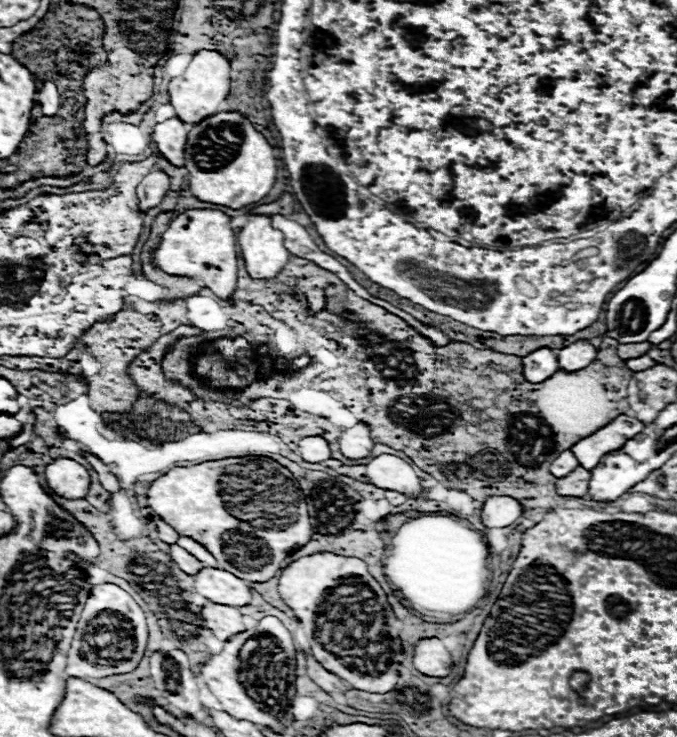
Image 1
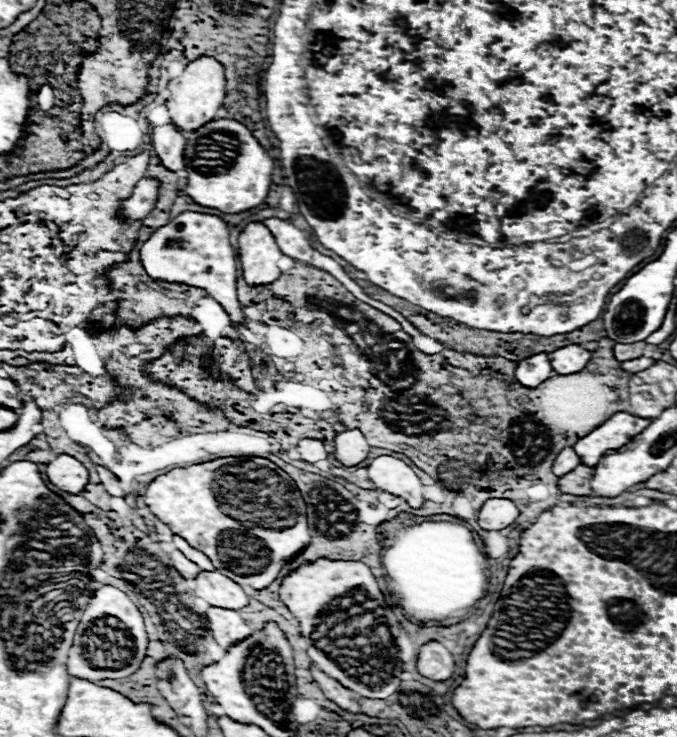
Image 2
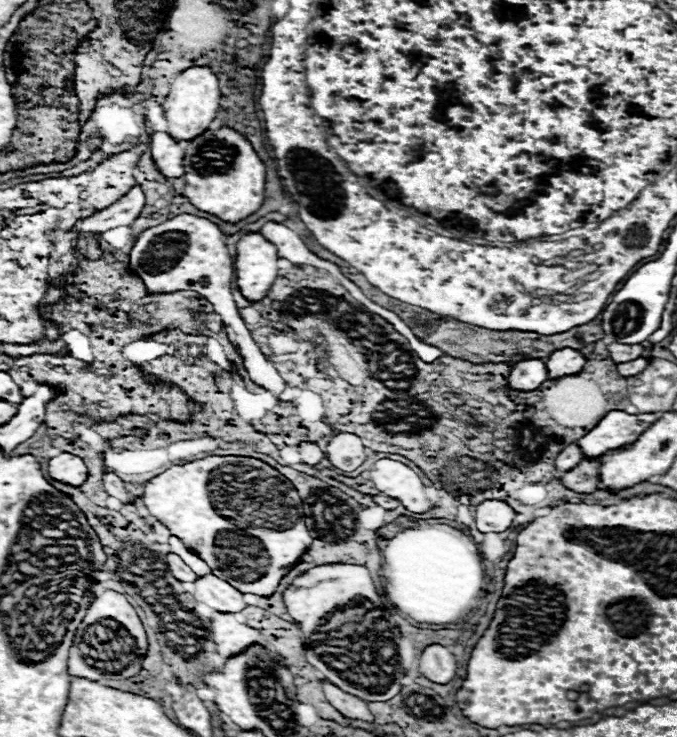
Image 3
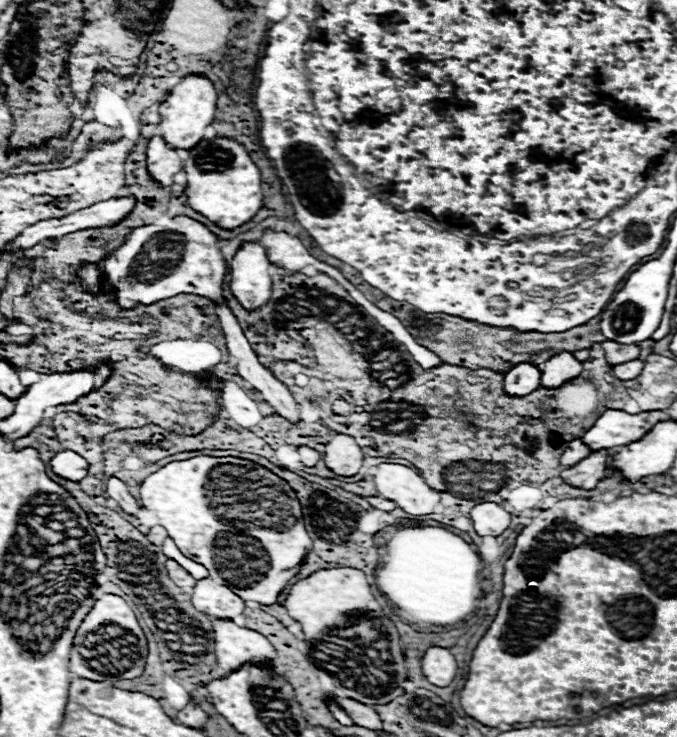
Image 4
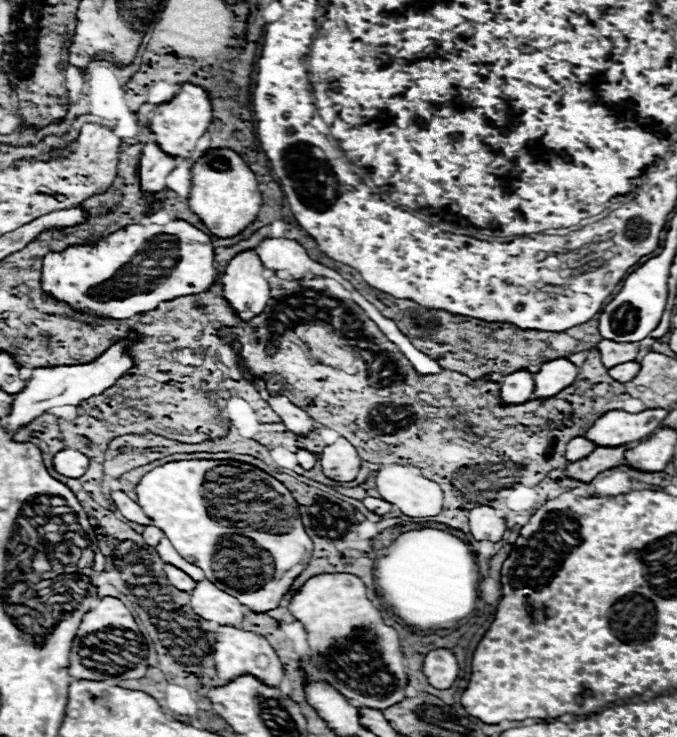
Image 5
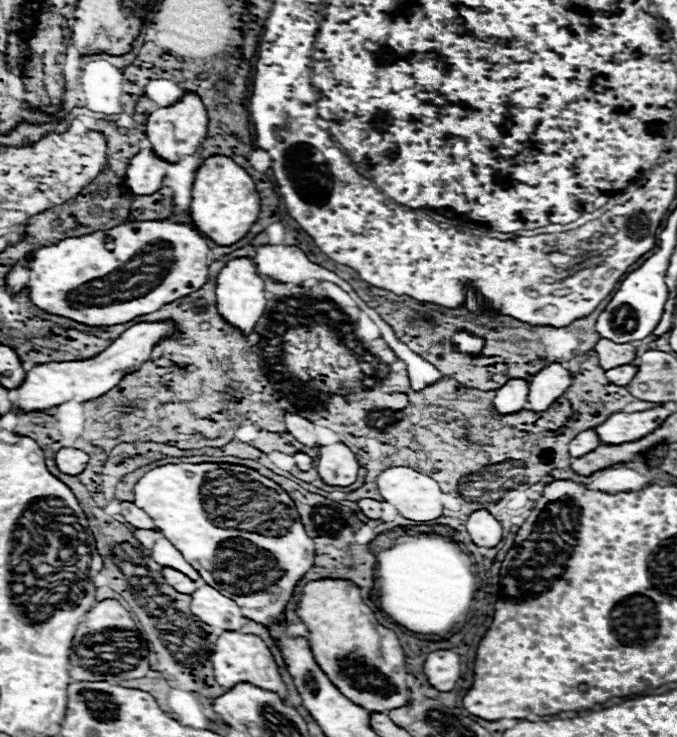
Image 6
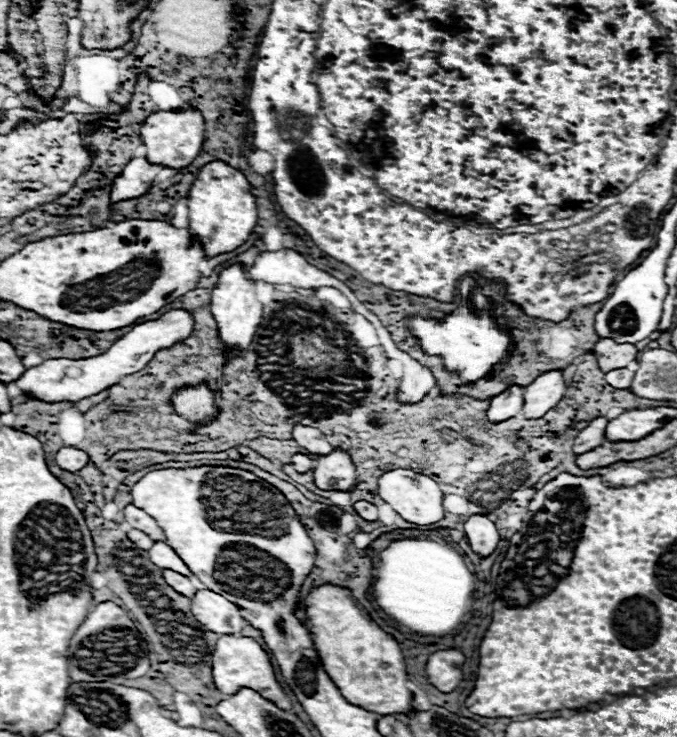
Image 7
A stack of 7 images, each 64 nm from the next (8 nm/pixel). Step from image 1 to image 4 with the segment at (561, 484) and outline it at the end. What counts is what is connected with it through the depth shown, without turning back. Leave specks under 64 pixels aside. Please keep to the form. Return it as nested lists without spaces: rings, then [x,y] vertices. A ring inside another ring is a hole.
[[[598,450],[592,452],[588,458],[576,462],[574,466],[562,470],[562,478],[572,484],[572,486],[580,486],[580,488],[596,488],[598,480],[602,480],[606,476],[606,460],[608,456],[612,456],[610,450]]]

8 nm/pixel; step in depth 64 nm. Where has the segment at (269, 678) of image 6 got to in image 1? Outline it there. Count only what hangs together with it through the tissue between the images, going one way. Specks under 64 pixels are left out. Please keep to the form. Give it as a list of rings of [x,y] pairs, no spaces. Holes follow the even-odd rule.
[[[208,602],[202,608],[202,618],[206,622],[206,628],[210,628],[214,636],[222,642],[232,638],[232,634],[242,634],[246,630],[244,616],[234,606]]]

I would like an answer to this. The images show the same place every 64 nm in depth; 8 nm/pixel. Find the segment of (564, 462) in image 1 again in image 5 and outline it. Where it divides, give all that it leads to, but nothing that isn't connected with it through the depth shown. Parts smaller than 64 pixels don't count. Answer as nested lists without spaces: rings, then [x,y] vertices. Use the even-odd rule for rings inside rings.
[[[576,436],[572,438],[572,442],[568,442],[566,446],[566,460],[568,462],[576,462],[578,458],[584,458],[588,456],[592,450],[596,448],[596,444],[584,436]]]

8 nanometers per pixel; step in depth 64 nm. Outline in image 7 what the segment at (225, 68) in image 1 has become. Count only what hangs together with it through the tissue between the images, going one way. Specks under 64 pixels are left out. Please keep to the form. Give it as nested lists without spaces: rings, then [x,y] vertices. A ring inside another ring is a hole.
[[[184,110],[184,112],[154,112],[150,114],[142,128],[140,128],[142,144],[146,146],[146,160],[150,164],[160,164],[172,170],[188,168],[202,150],[204,142],[204,120],[198,110]]]

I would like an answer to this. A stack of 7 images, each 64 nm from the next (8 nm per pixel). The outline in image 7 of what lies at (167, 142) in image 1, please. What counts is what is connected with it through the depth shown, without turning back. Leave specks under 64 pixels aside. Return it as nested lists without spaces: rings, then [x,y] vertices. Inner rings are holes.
[[[134,158],[128,162],[128,166],[122,170],[120,176],[114,178],[112,190],[110,190],[110,202],[122,202],[132,200],[148,192],[154,176],[162,170],[162,166],[148,164],[146,158]]]

